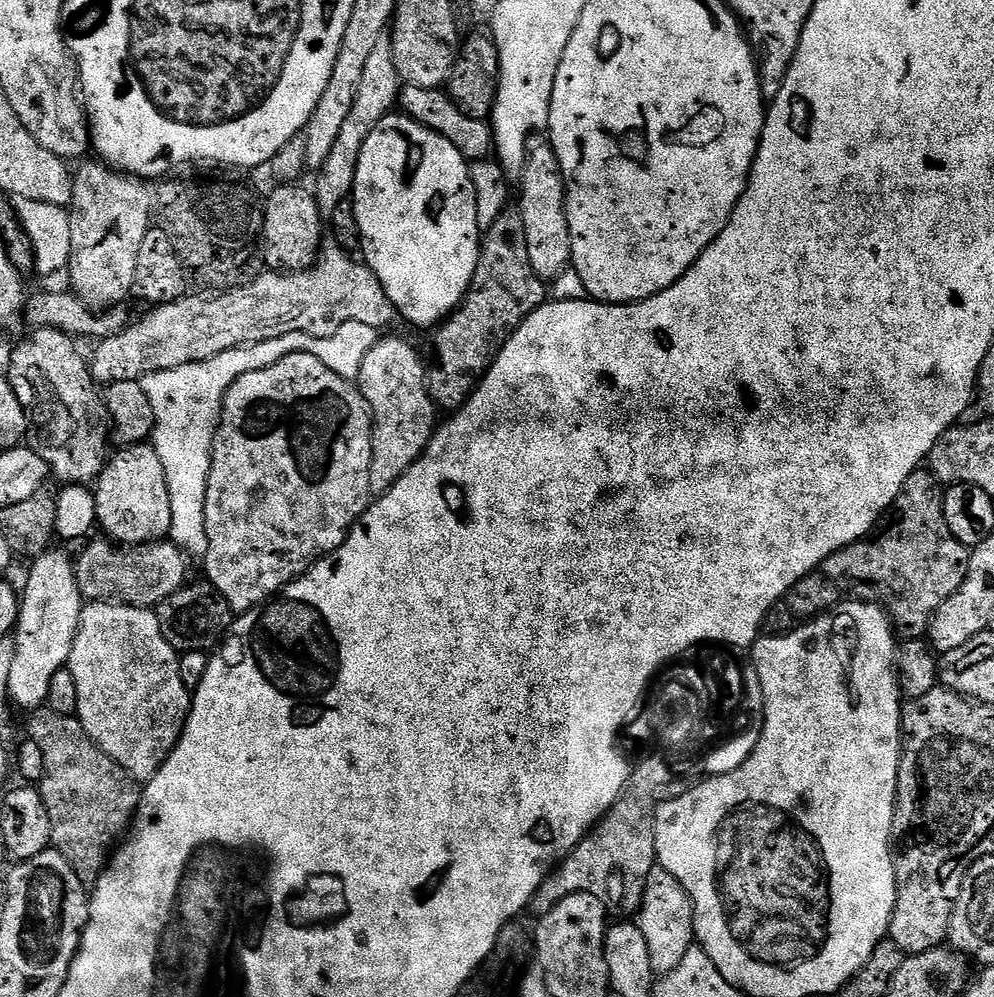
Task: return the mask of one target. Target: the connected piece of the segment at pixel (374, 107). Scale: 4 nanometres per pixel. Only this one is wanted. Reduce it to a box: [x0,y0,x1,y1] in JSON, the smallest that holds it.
[314,34,401,214]

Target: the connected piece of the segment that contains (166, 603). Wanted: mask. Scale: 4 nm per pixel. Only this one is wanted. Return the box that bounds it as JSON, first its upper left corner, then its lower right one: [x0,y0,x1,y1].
[154,582,234,653]

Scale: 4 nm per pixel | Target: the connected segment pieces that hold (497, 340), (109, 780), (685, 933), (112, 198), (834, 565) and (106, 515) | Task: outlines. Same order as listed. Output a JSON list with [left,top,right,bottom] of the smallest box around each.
[[428,210,545,410],[27,706,141,885],[638,868,696,978],[66,158,154,310],[822,471,970,641],[94,443,172,545]]

